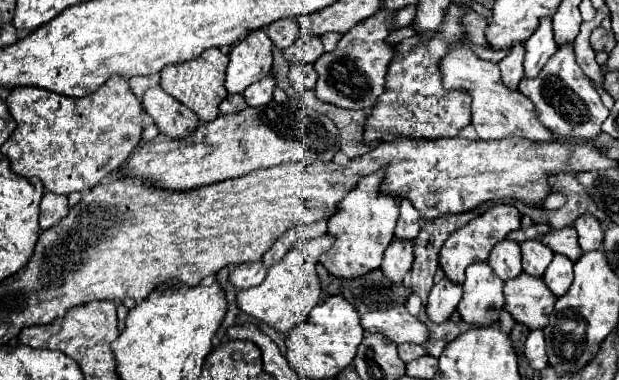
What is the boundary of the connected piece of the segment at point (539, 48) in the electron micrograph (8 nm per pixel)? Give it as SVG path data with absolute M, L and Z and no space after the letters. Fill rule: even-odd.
M543 18L539 22L539 30L527 40L527 56L525 56L525 76L537 76L543 64L555 54L555 38L551 34L551 18Z

